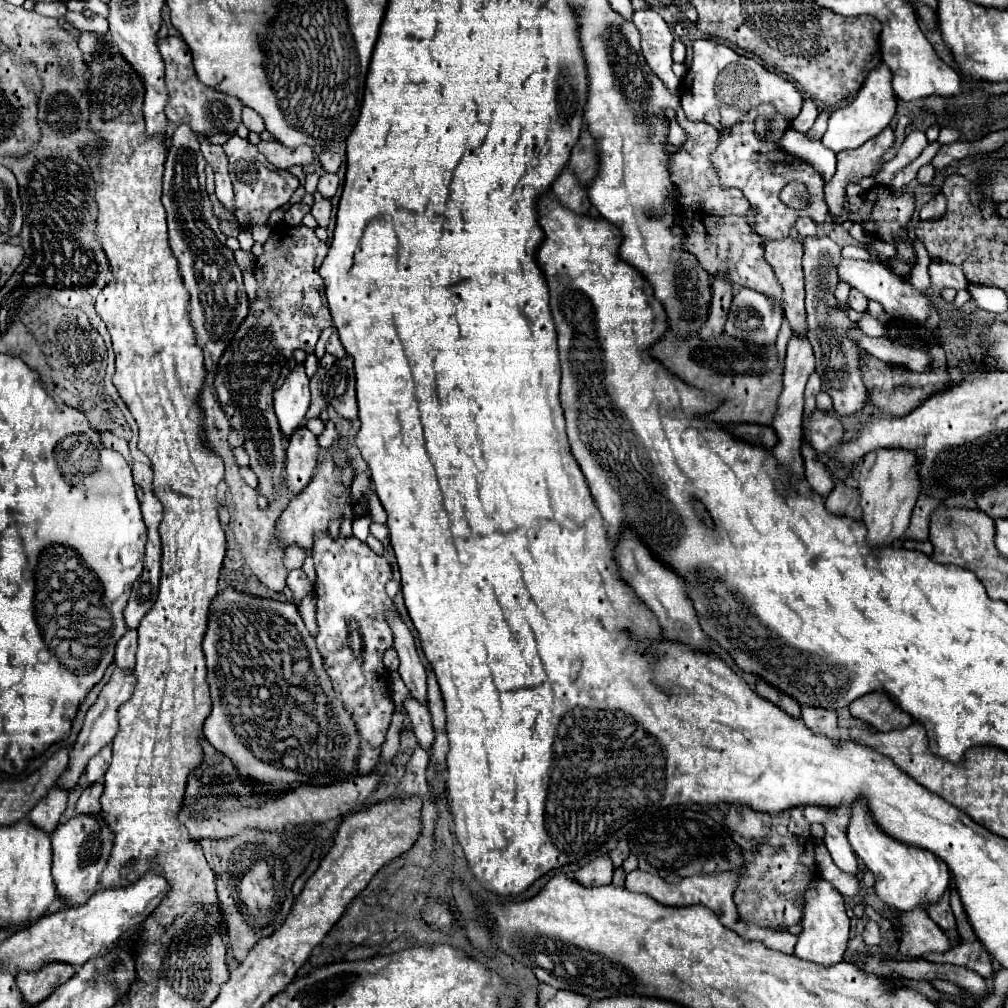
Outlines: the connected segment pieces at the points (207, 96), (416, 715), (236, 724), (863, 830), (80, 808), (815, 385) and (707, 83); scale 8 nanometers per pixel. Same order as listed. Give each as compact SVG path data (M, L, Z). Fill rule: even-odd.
M166 36L158 38L158 50L162 54L162 60L166 64L166 88L168 88L168 104L166 104L166 116L174 124L188 124L196 134L212 136L212 134L234 134L236 128L242 124L240 112L242 102L234 96L222 94L214 88L204 86L190 64L190 48L180 36Z
M408 696L404 700L404 712L410 718L412 730L418 738L418 742L422 744L422 748L430 748L434 742L434 730L432 730L432 720L430 720L428 708L422 708L422 704L418 704L418 700Z
M226 588L210 606L204 654L208 664L212 712L204 722L204 736L214 744L214 748L226 752L230 760L242 768L242 776L250 776L250 780L260 784L254 788L256 794L282 792L282 788L290 788L298 782L330 784L348 778L348 774L354 772L358 736L354 736L354 724L350 724L350 716L346 716L342 702L334 698L332 684L326 672L322 672L322 658L318 656L314 636L306 630L294 604L268 600L270 616L266 616L266 612L246 612L246 600L254 604L252 596ZM282 620L286 620L302 640L306 640L306 648L302 648L298 640L282 640L282 636L278 636L278 632L282 632Z
M854 804L852 808L848 842L854 854L864 862L866 870L874 874L876 878L874 890L878 898L892 910L910 912L914 908L926 908L926 904L934 904L938 898L942 898L944 890L948 888L950 882L948 866L932 852L886 838L886 834L878 830L874 820L870 820L870 814L866 812L864 804Z
M94 782L88 788L84 788L76 804L76 812L100 812L102 792L104 792L104 786L100 782Z
M814 372L808 380L808 386L806 386L806 406L804 406L804 412L812 412L816 408L816 394L820 392L820 376L818 372Z
M696 40L694 42L694 60L692 68L680 84L682 110L688 120L704 120L708 110L720 110L720 128L740 124L740 118L752 108L768 102L776 108L780 116L790 124L800 114L800 92L796 86L780 74L766 70L752 58L736 54L732 48L714 42L714 40Z

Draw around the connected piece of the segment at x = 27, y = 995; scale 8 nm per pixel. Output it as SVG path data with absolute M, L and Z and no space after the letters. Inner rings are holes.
M48 962L34 972L20 970L16 976L16 982L18 982L18 988L20 988L24 1000L28 1004L36 1004L36 1002L44 1000L50 992L54 992L54 988L58 984L64 984L66 980L70 980L70 976L74 976L74 972L76 972L76 968L70 964Z

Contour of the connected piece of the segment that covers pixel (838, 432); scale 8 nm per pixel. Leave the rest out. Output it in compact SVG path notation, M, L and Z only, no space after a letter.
M814 410L804 418L804 440L818 452L828 452L838 440L844 436L844 428L840 424L840 418L834 412Z

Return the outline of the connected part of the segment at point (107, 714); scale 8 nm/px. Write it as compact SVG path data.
M116 668L110 676L110 680L106 682L106 686L102 688L96 704L88 710L86 718L84 718L84 726L78 734L78 740L74 744L74 750L72 750L72 756L70 756L70 764L68 764L68 770L58 778L58 786L70 790L76 786L80 774L84 772L90 756L94 756L98 752L98 748L102 748L102 744L110 744L112 738L116 736L116 730L118 730L118 718L116 718L116 712L118 708L130 700L132 692L134 692L134 684L136 684L136 678L134 678L134 672L132 670L124 670L124 668Z

